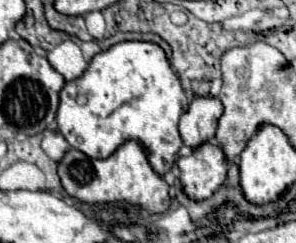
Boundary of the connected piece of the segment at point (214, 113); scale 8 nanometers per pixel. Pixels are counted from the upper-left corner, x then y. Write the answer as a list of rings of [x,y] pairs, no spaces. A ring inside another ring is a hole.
[[[195,97],[187,113],[181,117],[179,133],[183,143],[189,147],[199,147],[215,137],[217,121],[223,115],[223,105],[217,97]]]

